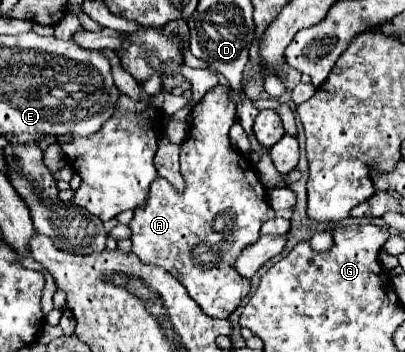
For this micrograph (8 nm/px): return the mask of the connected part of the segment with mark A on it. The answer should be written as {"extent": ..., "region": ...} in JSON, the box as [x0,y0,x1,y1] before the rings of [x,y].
{"extent":[128,85,274,319],"region":[[[216,85],[192,109],[192,129],[180,149],[180,173],[186,185],[184,191],[178,193],[164,177],[154,179],[150,183],[148,203],[136,209],[134,219],[128,223],[132,231],[132,253],[146,265],[158,265],[168,273],[174,271],[172,277],[176,277],[188,289],[190,297],[202,307],[202,311],[214,319],[228,319],[248,295],[250,279],[240,277],[236,269],[232,269],[232,261],[236,261],[242,249],[258,241],[262,223],[274,217],[274,209],[268,203],[268,191],[254,173],[252,163],[230,145],[228,131],[236,121],[236,103],[228,97],[228,93],[228,87]]]}

